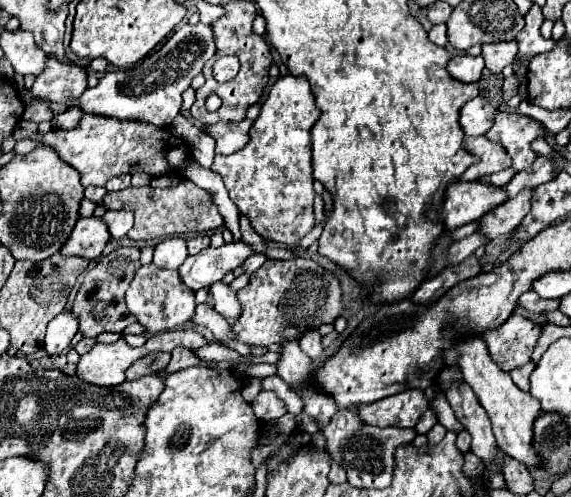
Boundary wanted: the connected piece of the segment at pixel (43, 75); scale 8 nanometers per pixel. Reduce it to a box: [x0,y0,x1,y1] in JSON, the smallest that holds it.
[30,55,87,109]

